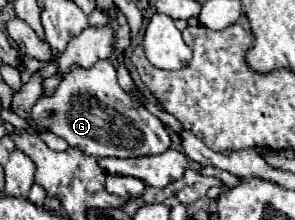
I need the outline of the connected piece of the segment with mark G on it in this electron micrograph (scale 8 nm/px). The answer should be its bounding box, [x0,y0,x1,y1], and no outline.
[31,60,171,158]

